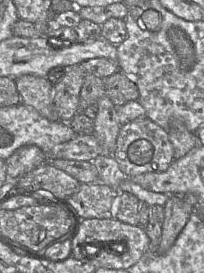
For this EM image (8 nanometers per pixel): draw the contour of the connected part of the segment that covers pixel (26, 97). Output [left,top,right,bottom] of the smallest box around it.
[16,75,59,120]

